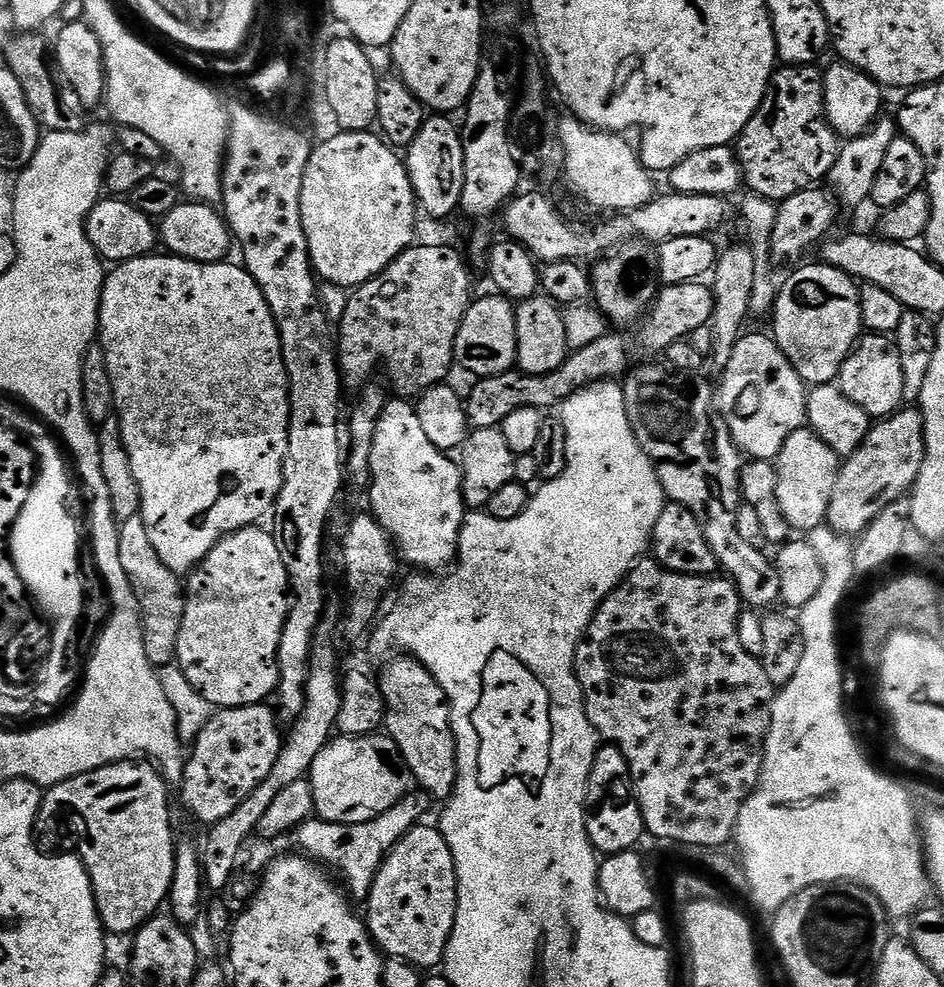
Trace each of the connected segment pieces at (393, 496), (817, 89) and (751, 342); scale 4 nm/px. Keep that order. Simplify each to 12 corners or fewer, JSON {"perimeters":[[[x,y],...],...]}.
{"perimeters":[[[392,398],[368,500],[399,559],[457,559],[462,468]],[[773,71],[734,151],[748,192],[819,185],[841,137],[824,72]],[[771,335],[741,336],[718,380],[732,440],[775,461],[808,418]]]}

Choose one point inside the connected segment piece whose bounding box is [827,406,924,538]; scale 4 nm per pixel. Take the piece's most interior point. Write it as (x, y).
(885, 468)

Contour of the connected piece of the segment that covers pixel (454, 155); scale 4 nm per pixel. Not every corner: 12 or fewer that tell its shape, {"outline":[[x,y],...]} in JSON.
{"outline":[[425,119],[406,149],[419,207],[447,221],[466,178],[462,132]]}

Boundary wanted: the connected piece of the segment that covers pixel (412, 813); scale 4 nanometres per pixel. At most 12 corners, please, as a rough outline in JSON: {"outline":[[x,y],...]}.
{"outline":[[412,790],[370,822],[307,820],[297,849],[367,901],[384,859],[427,814]]}

